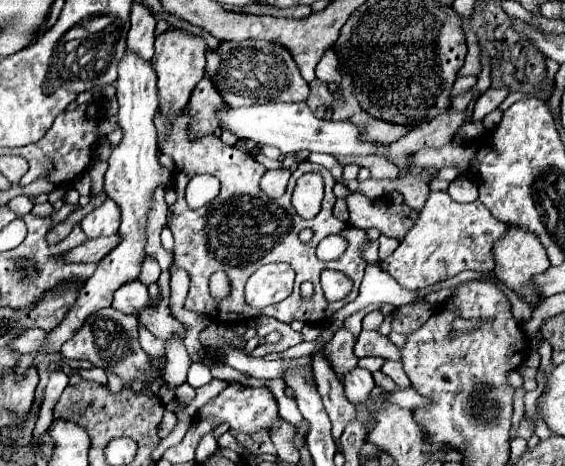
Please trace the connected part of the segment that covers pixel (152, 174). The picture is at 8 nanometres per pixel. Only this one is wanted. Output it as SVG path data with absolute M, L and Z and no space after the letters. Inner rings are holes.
M127 52L119 62L119 80L117 80L117 100L119 100L119 126L123 130L121 142L113 148L109 158L109 168L105 172L105 194L121 208L121 244L111 250L95 270L93 276L83 284L77 294L75 304L69 308L65 318L55 330L47 334L47 348L41 348L35 354L23 354L17 362L17 376L25 378L27 370L35 366L37 354L57 354L61 352L63 342L75 336L75 332L85 324L85 320L101 308L109 308L113 294L125 282L139 278L141 264L145 260L145 226L147 226L147 210L151 208L151 196L155 186L167 184L171 172L161 168L159 152L157 152L157 128L153 118L157 114L157 76L149 62L135 58L135 54Z

